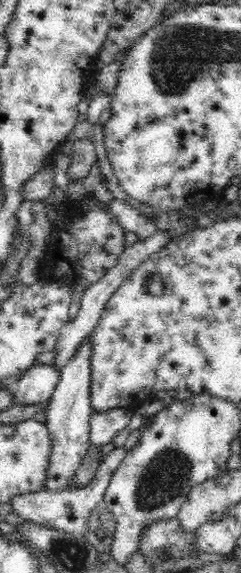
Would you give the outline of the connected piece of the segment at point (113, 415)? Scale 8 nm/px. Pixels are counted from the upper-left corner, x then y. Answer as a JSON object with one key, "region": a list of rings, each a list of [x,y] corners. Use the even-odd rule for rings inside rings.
{"region":[[[113,408],[105,412],[91,412],[89,420],[90,443],[100,448],[109,444],[121,430],[128,429],[134,409]]]}

